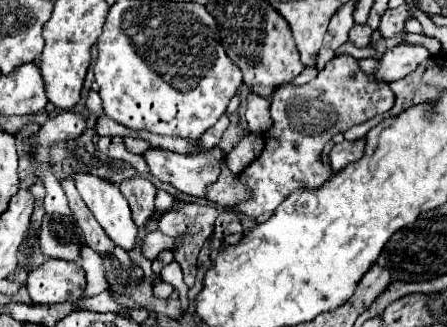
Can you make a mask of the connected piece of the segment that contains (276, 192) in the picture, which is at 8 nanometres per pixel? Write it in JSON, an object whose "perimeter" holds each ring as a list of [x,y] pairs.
{"perimeter":[[[341,53],[327,63],[319,75],[307,85],[285,85],[279,89],[279,95],[273,95],[271,117],[273,127],[265,133],[265,149],[259,159],[245,167],[239,175],[253,191],[253,199],[235,207],[255,219],[255,223],[265,223],[273,211],[285,201],[285,197],[297,189],[319,189],[331,175],[331,167],[323,167],[321,151],[327,141],[337,133],[345,133],[353,125],[359,125],[375,115],[387,113],[395,103],[395,95],[389,89],[389,83],[373,79],[359,69],[359,63]]]}

